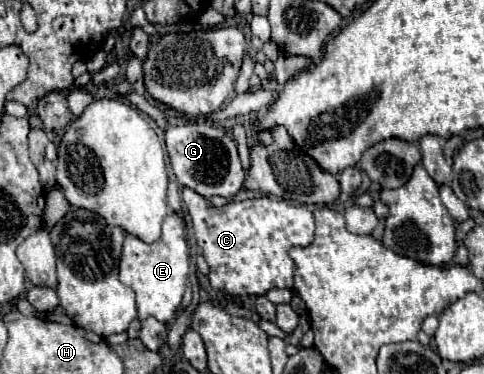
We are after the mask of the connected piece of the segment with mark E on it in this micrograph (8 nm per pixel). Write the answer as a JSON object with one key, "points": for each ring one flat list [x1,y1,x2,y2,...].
{"points":[[169,213,165,217,163,235,155,243,147,245,133,235,125,237,119,263,119,281,135,291,139,321,145,321,147,317,155,317,161,323,173,321,183,299,187,275,189,275,189,249,185,239,185,221,177,213]]}

